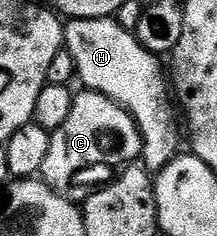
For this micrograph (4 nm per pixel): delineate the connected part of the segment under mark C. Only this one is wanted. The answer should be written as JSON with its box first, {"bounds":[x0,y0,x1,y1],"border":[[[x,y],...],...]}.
{"bounds":[40,90,143,190],"border":[[[80,90],[72,97],[70,106],[70,118],[58,126],[58,130],[52,133],[50,138],[50,151],[46,154],[46,162],[42,162],[40,176],[44,183],[49,184],[51,188],[64,190],[64,187],[79,174],[83,168],[96,168],[99,164],[120,164],[119,166],[132,166],[141,159],[143,150],[143,138],[140,136],[139,126],[136,120],[131,116],[127,109],[122,105],[116,104],[108,96],[101,93]]]}

